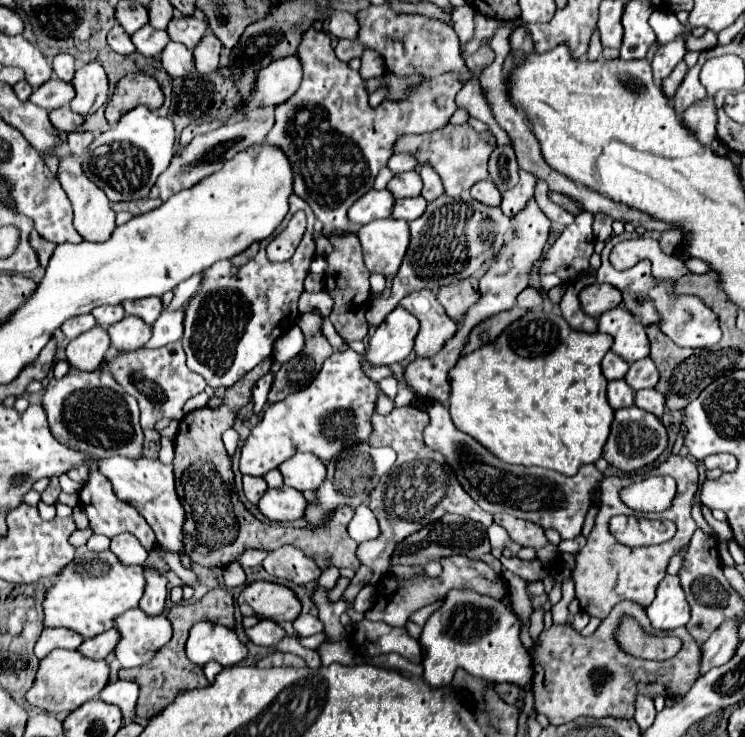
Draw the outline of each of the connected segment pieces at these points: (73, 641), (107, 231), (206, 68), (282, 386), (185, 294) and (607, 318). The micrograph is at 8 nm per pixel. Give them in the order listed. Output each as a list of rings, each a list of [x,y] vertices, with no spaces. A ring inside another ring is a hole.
[[[45,628],[39,642],[35,644],[35,654],[37,658],[45,658],[55,648],[77,650],[81,642],[83,638],[77,632],[73,632],[71,628]]]
[[[63,156],[59,162],[59,182],[73,204],[75,230],[83,236],[83,240],[87,240],[87,242],[107,240],[111,236],[111,232],[115,230],[115,212],[111,210],[105,192],[101,188],[97,188],[93,182],[89,182],[81,164],[77,160],[73,160],[71,156]]]
[[[205,34],[205,38],[197,44],[197,48],[193,50],[195,56],[195,68],[201,74],[209,74],[215,72],[219,68],[219,56],[221,56],[221,40],[217,40],[217,36],[213,34]]]
[[[299,314],[297,326],[305,334],[305,348],[301,350],[301,356],[285,362],[285,366],[281,366],[281,370],[275,374],[269,390],[271,404],[285,400],[285,396],[295,390],[305,388],[321,370],[325,358],[329,358],[333,352],[331,344],[321,334],[321,318],[317,314]]]
[[[195,274],[191,278],[181,282],[173,292],[175,292],[175,296],[173,296],[173,300],[171,300],[171,304],[169,304],[169,308],[173,308],[173,310],[177,310],[177,308],[181,308],[185,302],[187,302],[191,296],[198,290],[201,281],[203,278],[203,274]]]
[[[623,306],[605,312],[599,318],[599,330],[613,336],[611,350],[629,364],[649,356],[649,340],[645,326]]]

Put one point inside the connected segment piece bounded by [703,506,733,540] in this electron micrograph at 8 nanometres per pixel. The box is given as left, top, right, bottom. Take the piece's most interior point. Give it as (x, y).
(723, 530)

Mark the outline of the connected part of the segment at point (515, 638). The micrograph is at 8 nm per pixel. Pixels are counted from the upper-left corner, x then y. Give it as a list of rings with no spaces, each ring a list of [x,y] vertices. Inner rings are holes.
[[[465,590],[449,592],[445,604],[425,622],[419,644],[423,650],[425,682],[429,686],[451,686],[457,668],[465,668],[489,684],[509,682],[523,690],[531,686],[531,656],[519,640],[519,618],[503,600]]]

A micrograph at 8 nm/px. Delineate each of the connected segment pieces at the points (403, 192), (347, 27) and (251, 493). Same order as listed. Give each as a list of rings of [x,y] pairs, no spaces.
[[[415,170],[397,174],[387,184],[387,190],[395,198],[413,198],[413,196],[419,196],[421,194],[421,188],[423,188],[423,180],[421,180],[419,172],[415,172]]]
[[[332,10],[329,19],[329,32],[338,39],[354,40],[360,26],[355,15],[341,10]]]
[[[243,476],[243,490],[247,500],[251,504],[257,504],[267,490],[267,482],[263,480],[263,476]]]

